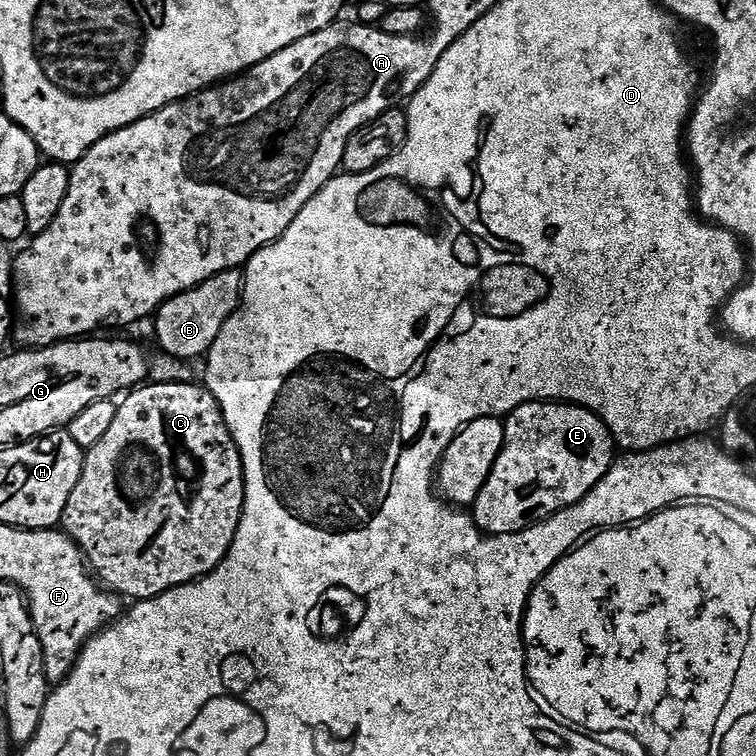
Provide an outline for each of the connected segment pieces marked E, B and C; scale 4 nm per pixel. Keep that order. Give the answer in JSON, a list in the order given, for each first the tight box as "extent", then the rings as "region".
[{"extent":[474,402,614,536],"region":[[[537,402],[534,404],[523,404],[508,413],[504,420],[504,445],[498,454],[498,458],[494,462],[494,470],[490,470],[490,478],[486,478],[486,486],[482,486],[482,490],[478,494],[474,505],[474,519],[480,531],[490,536],[505,536],[506,534],[514,534],[526,530],[532,524],[538,524],[541,520],[549,520],[556,512],[561,512],[563,508],[569,508],[570,505],[576,504],[584,499],[586,493],[595,484],[603,478],[614,463],[614,455],[612,456],[612,448],[614,449],[614,441],[612,439],[612,431],[601,422],[596,415],[590,410],[579,408],[577,404],[565,404],[563,402]]]},{"extent":[154,268,244,362],"region":[[[231,268],[222,274],[214,274],[206,282],[188,292],[171,296],[161,308],[154,313],[156,320],[156,340],[160,343],[159,351],[165,356],[173,356],[185,362],[193,362],[207,357],[214,338],[222,334],[222,326],[240,305],[244,297],[244,273],[240,268]]]},{"extent":[60,382,244,602],"region":[[[148,382],[141,387],[131,389],[119,401],[110,431],[98,441],[98,446],[87,449],[82,478],[78,478],[78,486],[74,486],[74,491],[70,493],[70,502],[66,502],[66,510],[62,514],[60,524],[68,537],[80,547],[89,569],[103,587],[121,598],[129,596],[129,601],[139,602],[153,600],[171,588],[191,584],[208,576],[216,569],[226,558],[226,554],[238,534],[243,509],[244,463],[240,457],[240,448],[234,442],[234,438],[226,426],[220,404],[214,398],[214,394],[207,386],[201,386],[196,382],[190,384]]]}]

